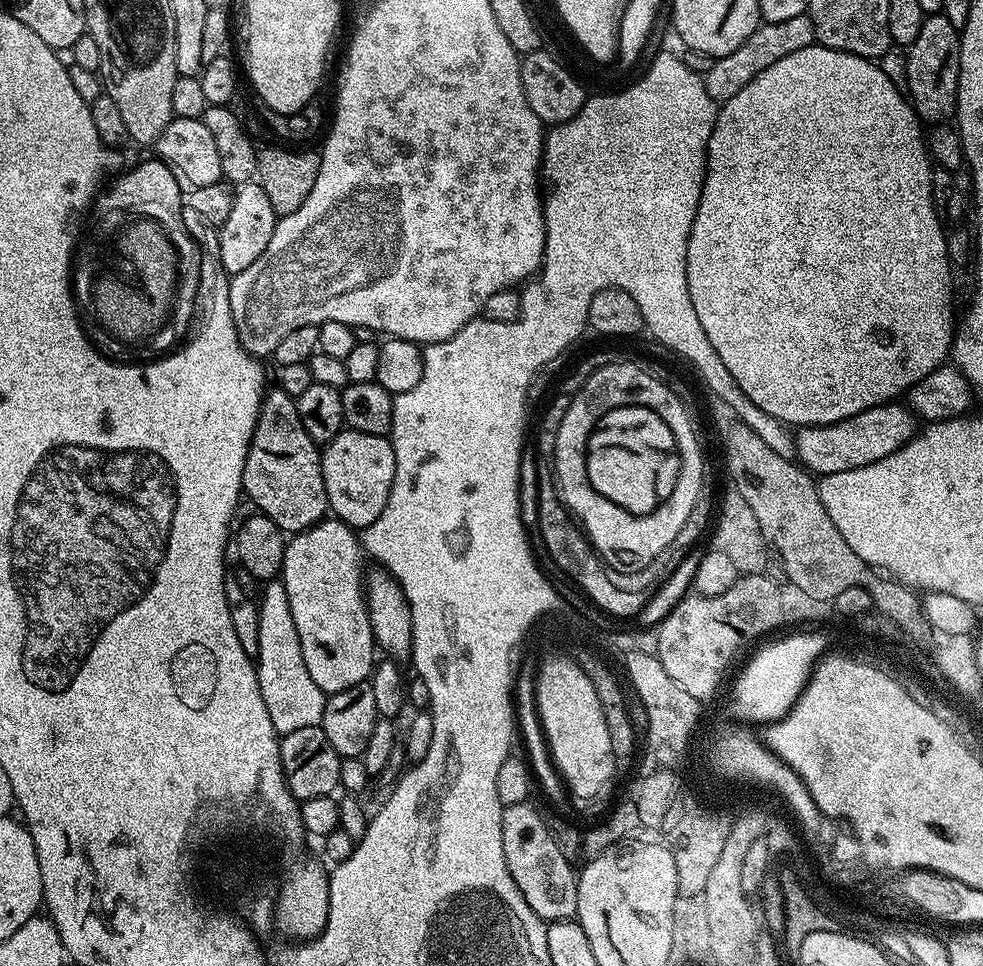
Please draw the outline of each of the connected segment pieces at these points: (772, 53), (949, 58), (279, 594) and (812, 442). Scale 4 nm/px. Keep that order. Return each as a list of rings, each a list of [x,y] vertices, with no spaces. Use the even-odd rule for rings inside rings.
[[[806,14],[798,18],[786,18],[786,22],[761,23],[760,27],[754,30],[754,34],[750,34],[750,38],[746,38],[746,42],[738,46],[738,50],[713,59],[712,69],[703,73],[704,85],[710,98],[717,102],[734,98],[734,94],[738,94],[742,86],[758,78],[758,74],[762,74],[766,66],[774,66],[778,58],[786,58],[786,54],[794,54],[794,50],[802,50],[810,46],[815,39],[816,31],[811,18]]]
[[[943,14],[925,15],[918,38],[907,45],[908,88],[906,95],[921,121],[935,126],[951,121],[956,114],[958,74],[960,73],[960,32]]]
[[[283,579],[267,581],[263,588],[258,596],[258,654],[254,657],[256,677],[258,690],[262,690],[262,702],[266,702],[266,710],[270,714],[270,722],[274,722],[274,730],[280,736],[285,736],[290,734],[290,730],[302,730],[306,726],[319,724],[324,713],[326,693],[318,686],[318,682],[314,682],[314,678],[310,678],[310,670],[306,670],[306,658],[302,658],[302,642],[298,642],[298,626],[294,626],[294,614],[290,614],[290,598],[286,598]]]
[[[900,402],[879,404],[870,410],[862,410],[862,414],[854,414],[851,420],[834,422],[821,428],[799,429],[794,436],[794,456],[809,473],[823,478],[870,466],[906,446],[917,431],[918,420],[911,408]]]

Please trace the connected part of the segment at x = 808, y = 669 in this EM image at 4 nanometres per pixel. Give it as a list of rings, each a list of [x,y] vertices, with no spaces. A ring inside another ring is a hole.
[[[822,632],[790,634],[764,645],[737,676],[732,688],[729,715],[737,721],[756,726],[783,720],[804,692],[814,667],[825,655],[827,646],[828,638]]]

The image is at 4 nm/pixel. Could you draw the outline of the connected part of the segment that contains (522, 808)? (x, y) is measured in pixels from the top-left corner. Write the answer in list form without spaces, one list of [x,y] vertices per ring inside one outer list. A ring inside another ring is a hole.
[[[532,802],[510,804],[504,808],[502,850],[506,850],[506,866],[534,914],[538,914],[545,922],[575,917],[578,902],[577,869],[564,857],[557,837],[548,829],[547,822],[540,817],[539,810]]]

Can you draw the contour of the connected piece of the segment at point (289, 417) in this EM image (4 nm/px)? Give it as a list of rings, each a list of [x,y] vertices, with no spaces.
[[[276,386],[265,391],[260,417],[244,467],[243,495],[256,503],[255,511],[269,516],[285,534],[304,532],[329,515],[326,482],[320,465],[321,449],[306,434],[294,397]]]

